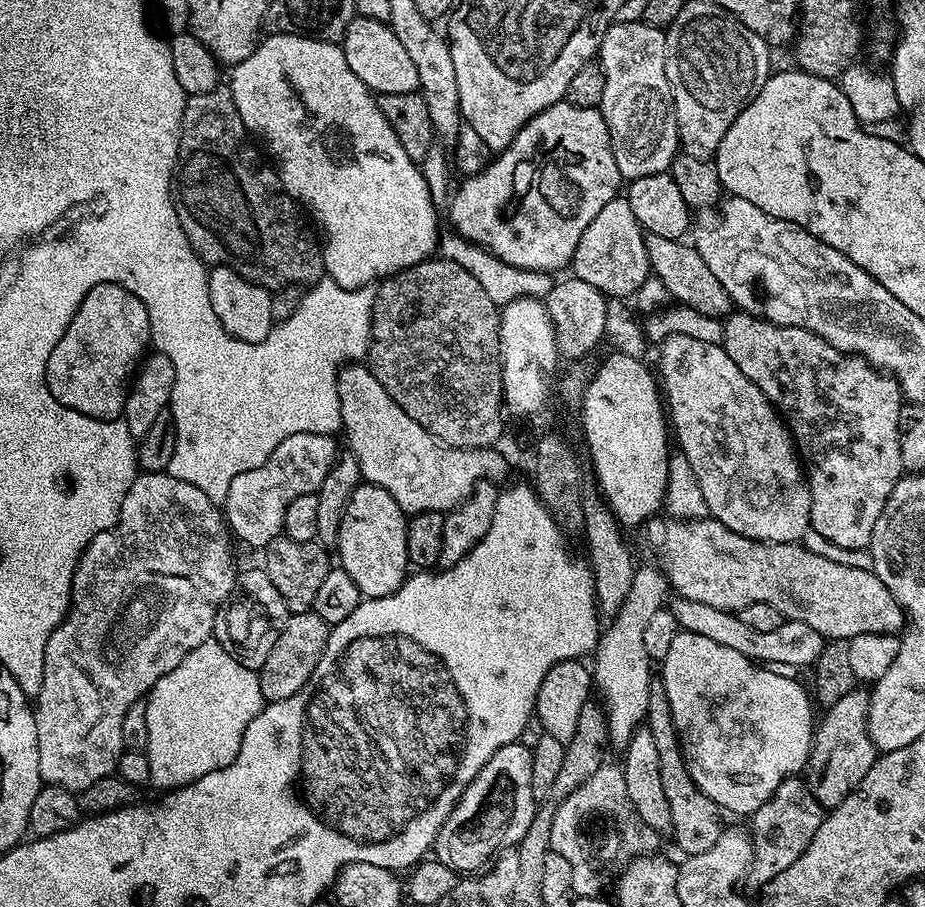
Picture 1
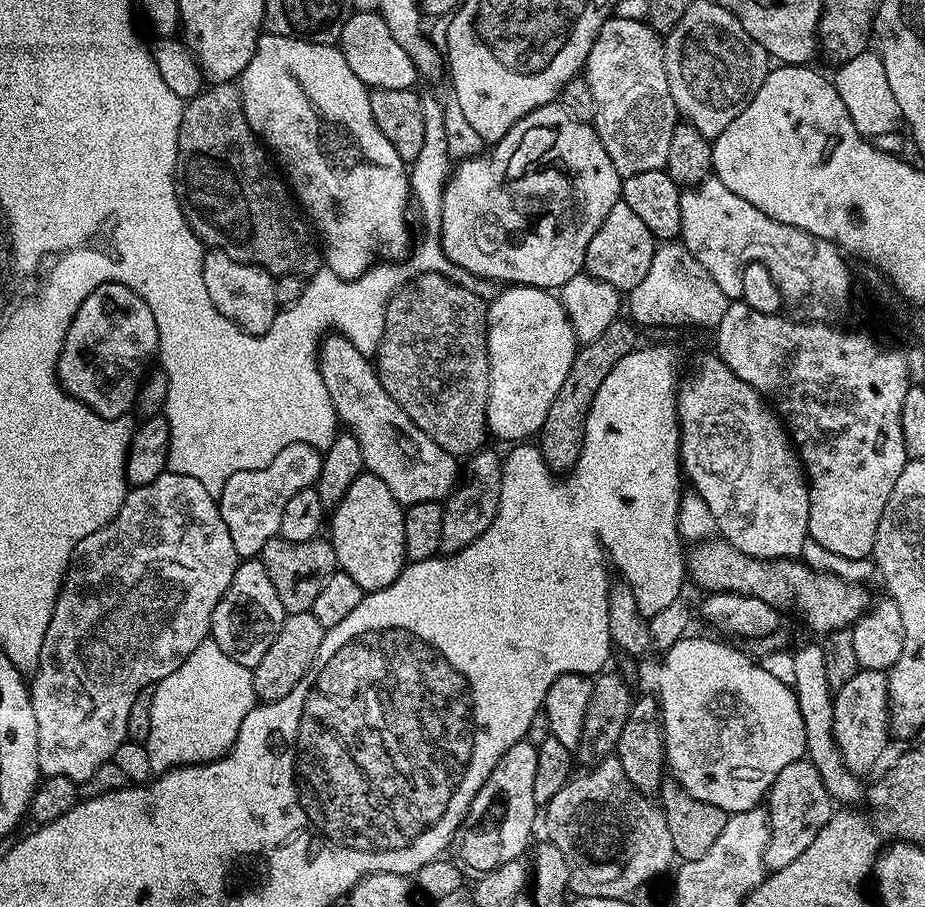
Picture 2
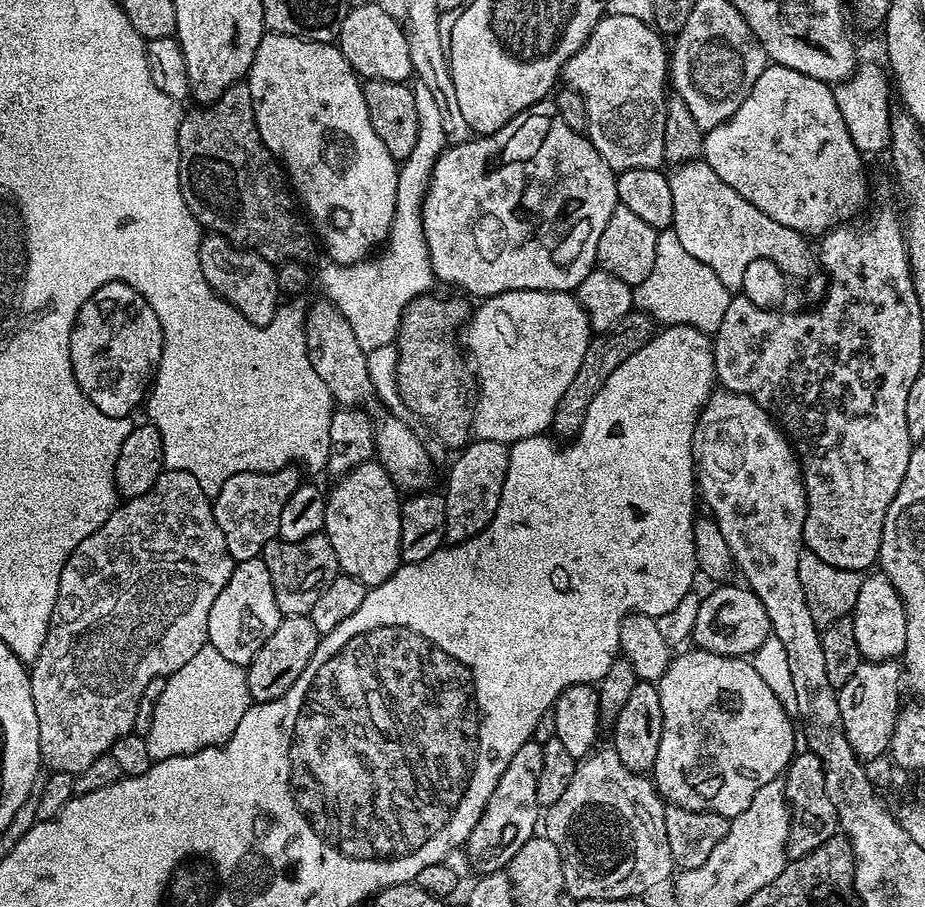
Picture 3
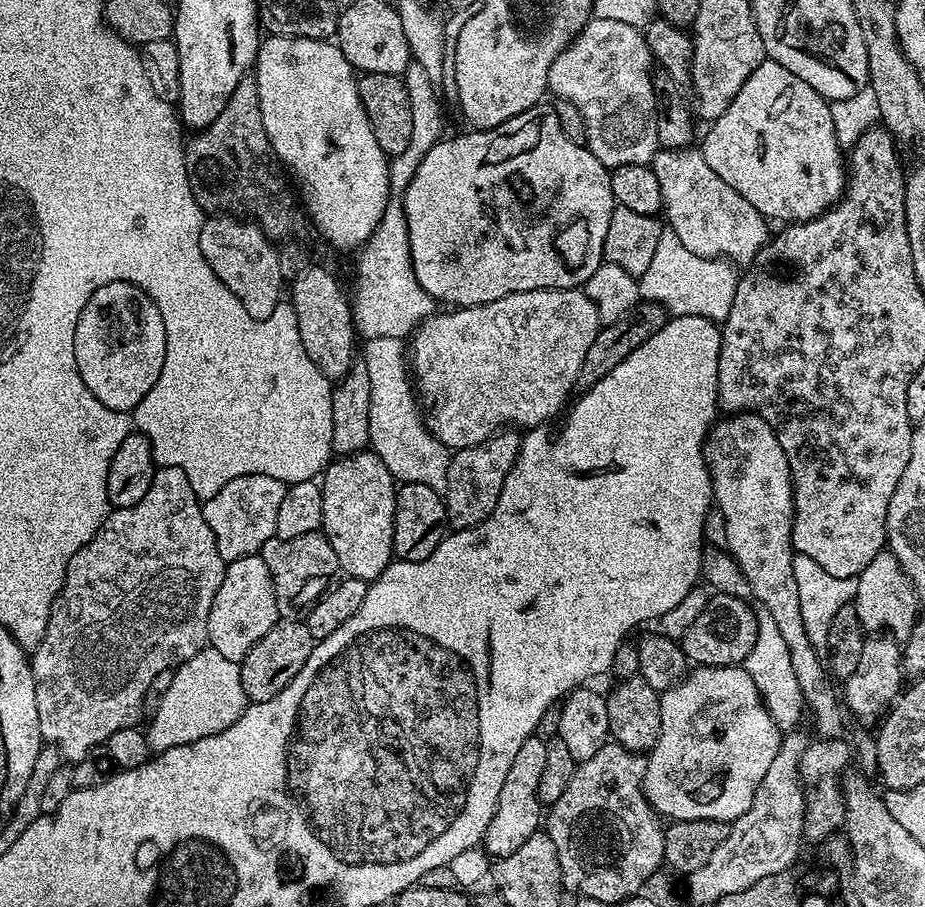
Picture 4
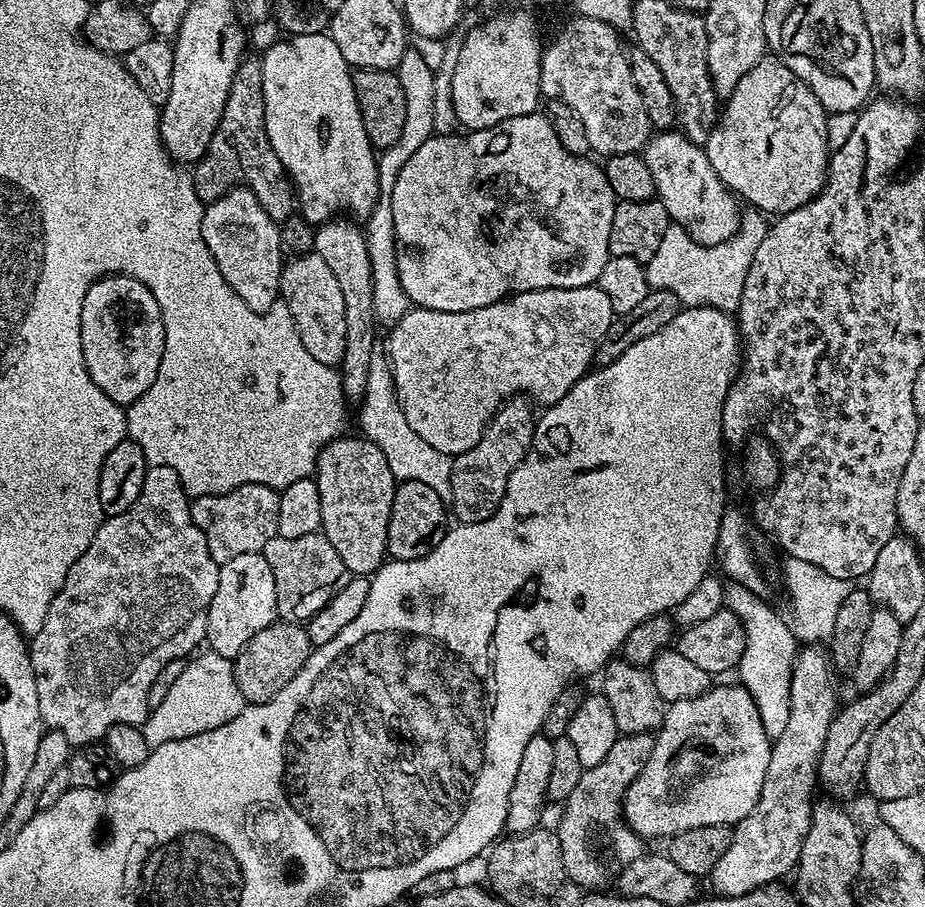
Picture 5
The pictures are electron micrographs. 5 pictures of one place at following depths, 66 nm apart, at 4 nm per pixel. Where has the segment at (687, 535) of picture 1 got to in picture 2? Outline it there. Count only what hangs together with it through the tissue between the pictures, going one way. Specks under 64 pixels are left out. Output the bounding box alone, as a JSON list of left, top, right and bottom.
[686,538,870,634]

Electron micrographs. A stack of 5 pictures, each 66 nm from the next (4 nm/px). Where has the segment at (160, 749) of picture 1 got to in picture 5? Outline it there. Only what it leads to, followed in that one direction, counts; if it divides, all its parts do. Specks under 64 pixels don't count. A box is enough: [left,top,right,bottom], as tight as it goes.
[142,650,245,749]

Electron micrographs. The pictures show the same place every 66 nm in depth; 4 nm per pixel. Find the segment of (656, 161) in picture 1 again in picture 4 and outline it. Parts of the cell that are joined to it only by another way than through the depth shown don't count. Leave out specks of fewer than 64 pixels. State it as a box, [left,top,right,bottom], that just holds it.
[548,18,661,170]

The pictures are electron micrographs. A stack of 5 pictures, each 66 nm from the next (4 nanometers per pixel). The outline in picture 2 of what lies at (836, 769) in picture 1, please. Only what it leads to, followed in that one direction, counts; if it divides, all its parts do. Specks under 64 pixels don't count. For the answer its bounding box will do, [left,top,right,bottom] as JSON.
[834,668,890,774]

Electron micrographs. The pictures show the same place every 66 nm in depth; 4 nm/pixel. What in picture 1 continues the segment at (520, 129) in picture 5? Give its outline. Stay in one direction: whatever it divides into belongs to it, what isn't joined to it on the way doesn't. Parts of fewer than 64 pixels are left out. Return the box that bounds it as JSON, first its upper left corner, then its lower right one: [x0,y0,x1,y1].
[447,102,622,274]

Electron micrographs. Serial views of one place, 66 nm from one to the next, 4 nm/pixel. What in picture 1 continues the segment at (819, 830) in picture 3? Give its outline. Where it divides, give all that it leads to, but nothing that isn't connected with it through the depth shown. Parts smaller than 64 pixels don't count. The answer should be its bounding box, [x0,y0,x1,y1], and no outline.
[747,775,825,890]

